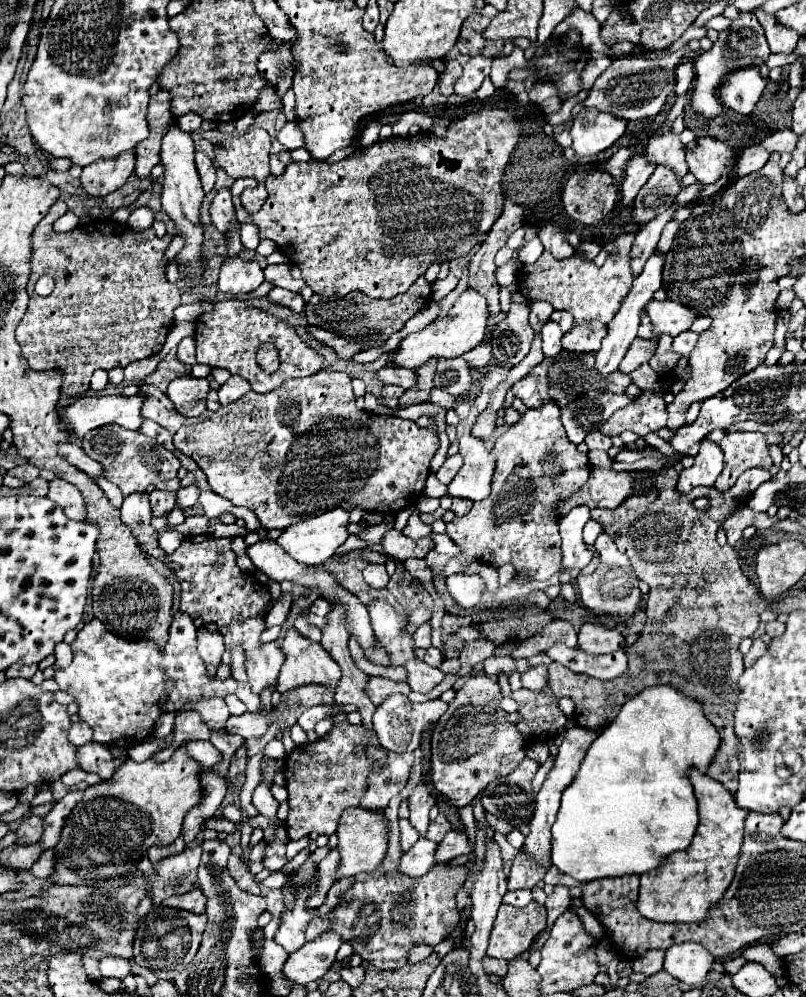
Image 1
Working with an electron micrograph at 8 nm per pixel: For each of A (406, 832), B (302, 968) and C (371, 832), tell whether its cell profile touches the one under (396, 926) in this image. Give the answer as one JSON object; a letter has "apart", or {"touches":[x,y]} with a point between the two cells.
{"A":{"touches":[399,836]},"B":{"touches":[337,934]},"C":{"touches":[386,850]}}

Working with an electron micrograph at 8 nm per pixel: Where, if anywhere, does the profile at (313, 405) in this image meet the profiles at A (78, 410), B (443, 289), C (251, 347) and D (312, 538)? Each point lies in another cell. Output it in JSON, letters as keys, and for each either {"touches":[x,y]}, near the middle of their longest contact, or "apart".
{"A":{"touches":[143,404]},"B":"apart","C":{"touches":[285,380]},"D":{"touches":[316,515]}}

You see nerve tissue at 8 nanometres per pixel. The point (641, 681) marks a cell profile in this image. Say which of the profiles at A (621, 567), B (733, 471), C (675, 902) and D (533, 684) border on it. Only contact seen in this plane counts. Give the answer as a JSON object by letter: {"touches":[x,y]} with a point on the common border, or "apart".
{"A":{"touches":[624,553]},"B":{"touches":[739,477]},"C":{"touches":[721,784]},"D":{"touches":[548,677]}}

